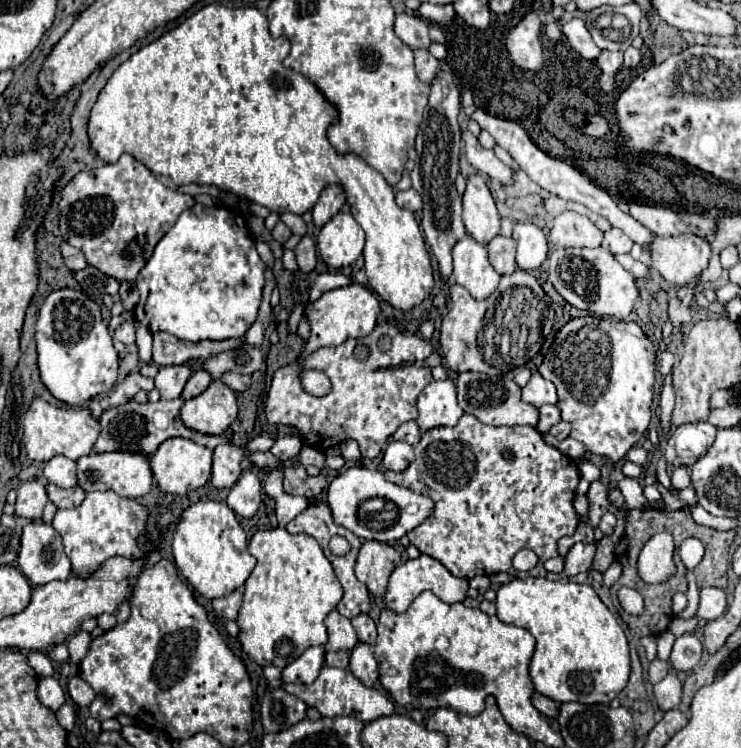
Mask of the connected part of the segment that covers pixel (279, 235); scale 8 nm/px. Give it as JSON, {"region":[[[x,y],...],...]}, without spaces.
{"region":[[[278,222],[276,228],[272,230],[272,238],[274,238],[278,244],[284,244],[290,236],[292,236],[292,232],[290,232],[290,228],[288,228],[284,222]]]}

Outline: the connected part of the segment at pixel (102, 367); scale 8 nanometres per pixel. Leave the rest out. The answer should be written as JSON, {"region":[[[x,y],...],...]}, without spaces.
{"region":[[[64,288],[46,296],[36,320],[36,346],[40,380],[48,392],[68,406],[106,394],[116,386],[118,354],[100,316],[100,306],[78,290]]]}

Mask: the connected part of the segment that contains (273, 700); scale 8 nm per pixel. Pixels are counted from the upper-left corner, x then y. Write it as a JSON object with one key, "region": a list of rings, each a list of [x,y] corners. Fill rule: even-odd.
{"region":[[[284,688],[268,690],[260,704],[264,730],[280,732],[290,728],[292,724],[306,718],[306,708],[308,706],[300,698],[296,698],[294,694],[288,694]]]}

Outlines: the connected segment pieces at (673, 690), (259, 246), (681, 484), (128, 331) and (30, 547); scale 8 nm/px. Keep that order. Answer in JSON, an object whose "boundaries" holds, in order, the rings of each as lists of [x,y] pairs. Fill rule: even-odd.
{"boundaries":[[[[670,672],[662,682],[654,686],[654,698],[662,712],[668,712],[680,704],[682,698],[682,682],[676,672]]],[[[257,241],[255,246],[263,262],[272,268],[274,265],[274,257],[269,245],[266,242]]],[[[684,466],[676,468],[672,472],[672,488],[688,488],[690,486],[690,474]]],[[[124,320],[114,332],[114,340],[120,344],[132,344],[134,342],[134,324],[130,320]]],[[[30,522],[24,526],[18,564],[34,586],[64,580],[72,572],[60,534],[44,522]]]]}

